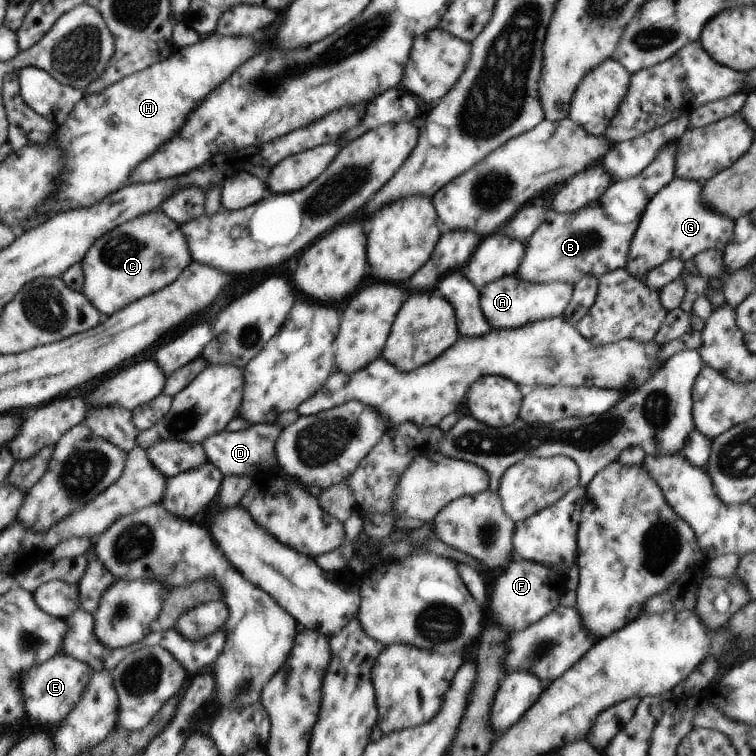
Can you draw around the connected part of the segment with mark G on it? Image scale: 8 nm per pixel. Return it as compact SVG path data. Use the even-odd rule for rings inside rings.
M674 177L663 190L659 190L659 194L655 194L655 202L647 206L643 226L635 230L635 242L631 242L631 254L627 256L624 268L644 281L649 270L668 259L685 262L704 251L723 250L733 240L733 230L734 222L703 204L702 186Z

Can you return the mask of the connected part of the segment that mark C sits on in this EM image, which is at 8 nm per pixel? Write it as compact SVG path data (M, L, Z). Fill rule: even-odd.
M156 210L111 230L99 238L83 260L87 299L108 317L119 313L133 302L162 290L191 263L185 238L179 225ZM155 260L162 260L161 271L155 270Z

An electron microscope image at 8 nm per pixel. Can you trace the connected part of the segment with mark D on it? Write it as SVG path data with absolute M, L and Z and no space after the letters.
M276 423L250 425L249 428L238 432L223 430L204 439L203 452L206 454L207 461L218 468L222 477L237 476L237 474L251 474L257 477L260 473L270 472L278 465L275 460L274 447L281 430L281 426Z

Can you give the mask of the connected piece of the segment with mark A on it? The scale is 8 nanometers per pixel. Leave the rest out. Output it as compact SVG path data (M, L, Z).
M509 274L499 280L493 280L485 284L485 288L479 290L479 307L483 317L491 328L519 328L527 322L535 320L545 320L545 318L555 318L566 311L570 305L570 299L573 294L574 284L565 284L565 282L551 282L551 284L531 284L525 280L519 280L519 276Z

